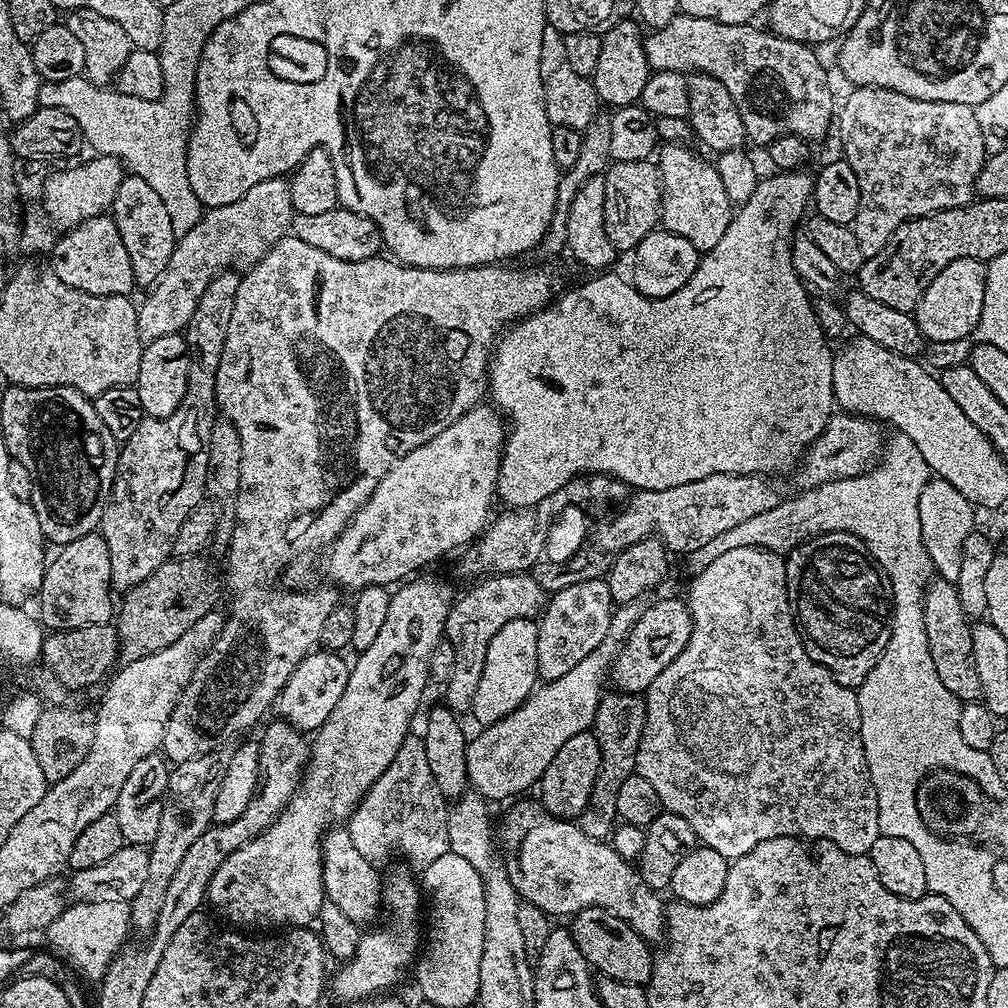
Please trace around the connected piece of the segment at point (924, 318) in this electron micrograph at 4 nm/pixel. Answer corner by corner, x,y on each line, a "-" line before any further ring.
958,258
950,262
925,288
919,304
913,312
925,341
950,342
969,337
981,320
985,304
985,274
987,265
978,259

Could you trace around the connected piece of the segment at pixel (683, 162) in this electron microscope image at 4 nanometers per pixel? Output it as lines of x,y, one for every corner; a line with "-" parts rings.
684,142
665,143
659,149
660,224
663,231
686,238
690,246
703,254
714,250
722,234
726,234
726,226
730,226
734,215
734,205
726,198
726,189
722,186
722,178
718,178
715,163
711,159
703,160
687,146

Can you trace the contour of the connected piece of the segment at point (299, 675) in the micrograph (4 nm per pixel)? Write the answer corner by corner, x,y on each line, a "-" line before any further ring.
313,650
306,658
302,658
276,697
274,708
280,711
277,712
279,719
285,720
301,734
314,734
320,729
346,690
350,664
342,657
339,651

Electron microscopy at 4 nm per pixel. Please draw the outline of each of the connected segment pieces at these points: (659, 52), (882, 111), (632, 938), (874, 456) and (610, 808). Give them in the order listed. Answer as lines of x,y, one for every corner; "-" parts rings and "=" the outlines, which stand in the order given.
680,12
674,18
670,18
670,22
666,22
666,26
649,31
644,36
644,49
646,50
646,58
648,59
649,69
653,73
660,71
678,71
685,74
705,72
708,76
713,76
718,82
722,82
722,86
726,86
726,90
730,90
730,98
734,98
734,106
738,106
738,114
742,114
742,126
744,127
744,135
749,141
752,140
761,146
767,146
774,143
778,138
783,136
800,136
803,140
815,142
820,140
828,132
828,127
834,124
834,104
832,108
832,92
828,89
828,76
824,73
824,68
820,65
820,60
815,56
813,49
802,42
794,42
790,38
782,38
774,35
771,30
765,30
763,27
755,28
755,23
747,24
727,24
726,22
718,22
710,18
698,18
691,16
685,12
=
853,87
852,93
844,100
844,105
838,108
838,128
840,124
840,140
844,143
843,159
858,174
858,190
860,191
860,201
858,202
858,214
855,224
851,225
851,230
858,238
858,246
862,246
864,257
878,254
882,246
886,246
888,239
898,230
898,226
905,224
907,220
913,220
919,216
928,216
931,212
941,212
951,208
966,208
973,203
976,192
976,179
982,170
986,159
986,149
982,138
982,129
978,127
975,107
962,102
926,102
918,98
910,98
906,94
898,94
894,90
885,88
858,88
=
584,908
570,920
570,931
582,958
600,976
609,976
618,982
647,985
652,973
654,952
649,941
643,940
626,922
611,916
604,908
=
837,411
826,422
819,438
806,449
799,469
799,487
804,490
819,488
822,484
842,478
865,475
877,463
884,447
886,436
880,433
880,428
881,425
870,416
854,416
851,412
=
619,690
611,691
605,691
601,695
600,705
596,711
594,735
602,754
598,778
594,782
594,790
590,794
586,806
580,811
578,817
580,829
590,838
602,841
607,841
611,837
612,829
618,823
616,815
618,790
622,787
622,782
626,782
626,778
630,778
636,772
638,742
642,738
642,730
646,722
643,695

